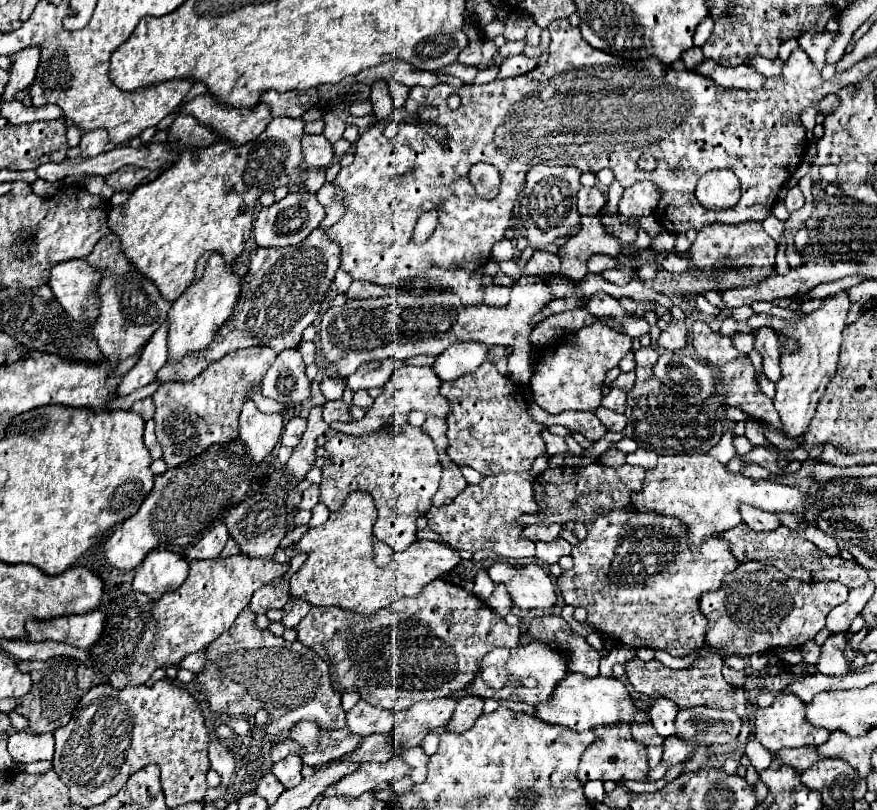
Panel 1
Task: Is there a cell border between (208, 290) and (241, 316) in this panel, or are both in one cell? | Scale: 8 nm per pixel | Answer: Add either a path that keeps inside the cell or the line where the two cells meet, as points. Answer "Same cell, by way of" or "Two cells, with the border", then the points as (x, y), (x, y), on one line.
Two cells, with the border (211, 343), (215, 339), (220, 327), (223, 327), (223, 324), (232, 315), (232, 309), (237, 301), (238, 287), (241, 286), (241, 279)

